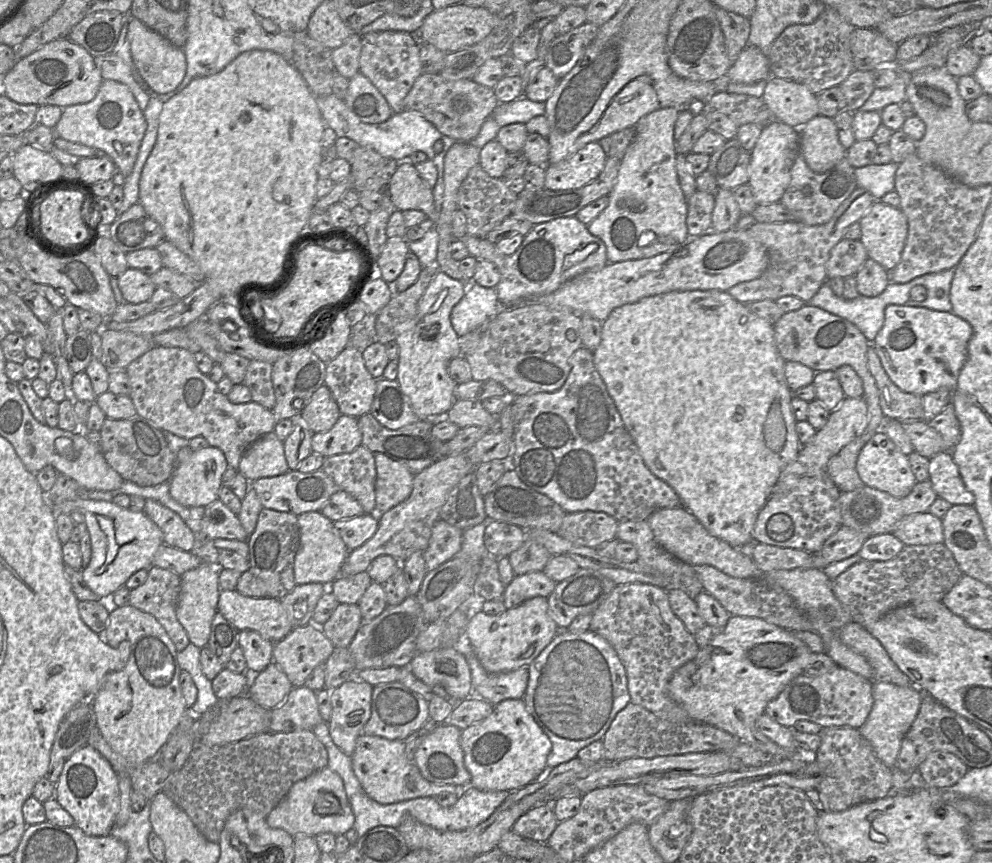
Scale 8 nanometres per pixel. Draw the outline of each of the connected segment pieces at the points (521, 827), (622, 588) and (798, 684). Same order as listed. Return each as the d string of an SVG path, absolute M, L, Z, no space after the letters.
M546 805L535 806L522 815L512 827L516 834L538 842L547 842L558 820Z
M642 583L617 585L592 614L590 630L606 639L616 651L626 670L632 703L642 706L667 721L691 721L687 712L670 697L668 683L679 667L697 656L700 648L694 635L686 630L682 621L673 613L666 590Z
M836 665L819 676L802 673L791 680L764 713L777 723L792 728L797 721L814 722L823 728L849 726L859 729L873 707L872 681Z

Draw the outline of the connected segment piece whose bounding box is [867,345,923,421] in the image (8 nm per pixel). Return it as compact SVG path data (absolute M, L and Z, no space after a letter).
M872 345L867 352L867 362L876 381L880 406L886 420L923 420L922 396L904 392L891 381Z

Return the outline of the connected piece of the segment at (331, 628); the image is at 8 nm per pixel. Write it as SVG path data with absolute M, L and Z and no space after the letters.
M340 603L323 624L323 633L335 647L348 648L362 624L361 611L357 604Z

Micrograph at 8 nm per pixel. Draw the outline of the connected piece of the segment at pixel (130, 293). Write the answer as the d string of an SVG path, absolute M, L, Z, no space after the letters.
M128 267L117 278L122 296L130 304L149 301L156 288L150 276L136 268Z

